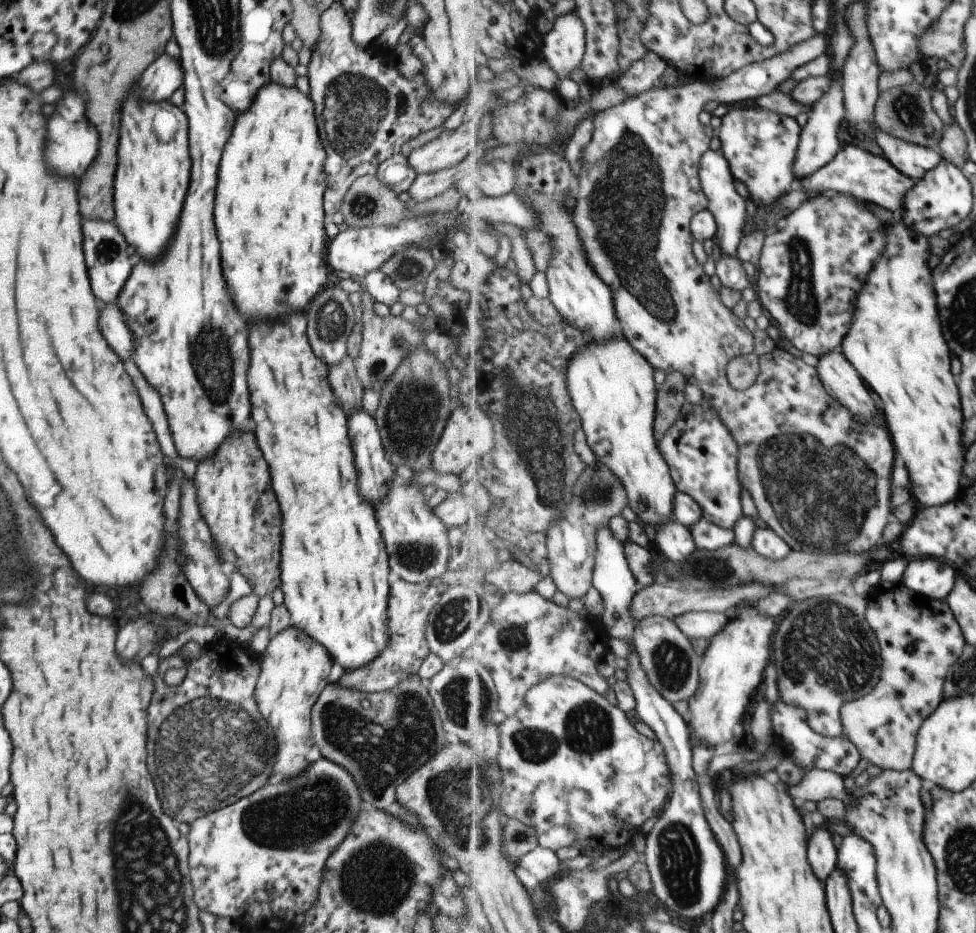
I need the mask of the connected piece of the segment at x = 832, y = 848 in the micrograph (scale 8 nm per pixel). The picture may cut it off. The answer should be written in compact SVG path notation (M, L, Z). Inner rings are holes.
M827 820L825 822L827 825L815 828L815 834L811 836L811 842L809 842L809 858L813 862L811 866L823 882L837 868L837 852L839 852L833 840L834 834L831 832L833 825Z

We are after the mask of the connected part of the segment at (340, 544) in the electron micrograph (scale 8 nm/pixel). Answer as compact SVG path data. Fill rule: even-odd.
M301 312L287 314L285 318L279 318L277 322L255 322L249 326L247 334L249 344L249 370L247 370L247 386L251 392L251 420L255 422L255 438L257 446L269 466L269 480L271 488L277 496L279 510L281 510L281 554L279 559L280 585L283 595L282 603L290 614L292 624L302 633L309 635L325 652L329 653L332 664L336 662L343 670L356 669L367 665L388 645L388 616L386 606L389 596L389 584L387 583L388 556L383 544L380 528L373 518L372 504L363 500L357 494L357 470L353 466L353 452L347 438L347 418L341 412L341 408L335 404L333 394L329 390L327 370L323 362L319 362L309 348L309 342L305 338L305 318Z

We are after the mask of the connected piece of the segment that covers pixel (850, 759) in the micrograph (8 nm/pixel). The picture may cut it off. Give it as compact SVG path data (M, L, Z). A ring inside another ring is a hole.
M780 698L774 702L770 709L770 720L773 729L773 745L779 756L790 757L795 765L806 772L820 769L835 772L845 777L847 774L855 772L855 768L861 762L860 748L851 742L846 735L841 737L825 737L818 735L808 724L809 712L805 712L799 706L783 702Z

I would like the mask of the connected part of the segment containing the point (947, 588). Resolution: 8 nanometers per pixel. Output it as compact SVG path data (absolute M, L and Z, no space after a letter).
M939 558L912 560L902 582L911 590L932 599L946 600L955 588L958 568Z

